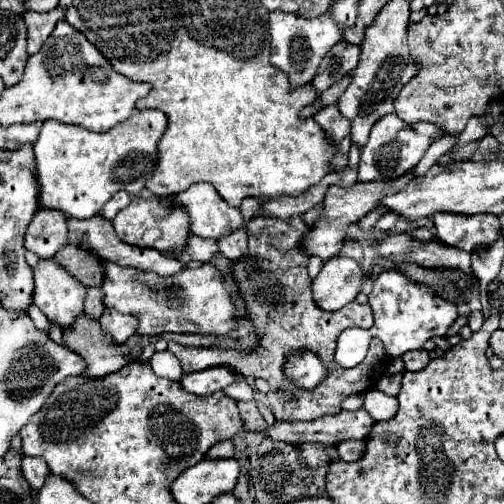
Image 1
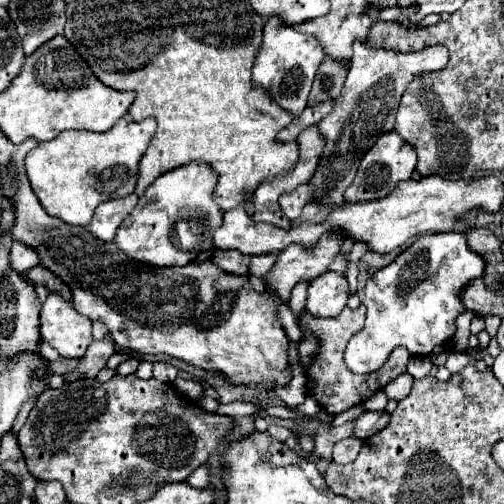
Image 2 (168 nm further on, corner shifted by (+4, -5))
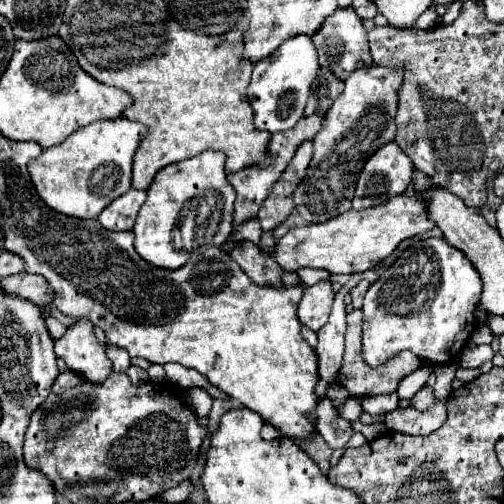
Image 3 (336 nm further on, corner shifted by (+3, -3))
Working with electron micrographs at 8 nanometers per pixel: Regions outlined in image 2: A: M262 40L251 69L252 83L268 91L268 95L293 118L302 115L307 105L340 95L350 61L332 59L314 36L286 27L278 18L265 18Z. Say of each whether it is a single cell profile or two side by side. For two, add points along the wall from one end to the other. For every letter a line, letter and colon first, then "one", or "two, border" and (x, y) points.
A: two, border (326, 55), (320, 61), (312, 81), (307, 97), (308, 104)

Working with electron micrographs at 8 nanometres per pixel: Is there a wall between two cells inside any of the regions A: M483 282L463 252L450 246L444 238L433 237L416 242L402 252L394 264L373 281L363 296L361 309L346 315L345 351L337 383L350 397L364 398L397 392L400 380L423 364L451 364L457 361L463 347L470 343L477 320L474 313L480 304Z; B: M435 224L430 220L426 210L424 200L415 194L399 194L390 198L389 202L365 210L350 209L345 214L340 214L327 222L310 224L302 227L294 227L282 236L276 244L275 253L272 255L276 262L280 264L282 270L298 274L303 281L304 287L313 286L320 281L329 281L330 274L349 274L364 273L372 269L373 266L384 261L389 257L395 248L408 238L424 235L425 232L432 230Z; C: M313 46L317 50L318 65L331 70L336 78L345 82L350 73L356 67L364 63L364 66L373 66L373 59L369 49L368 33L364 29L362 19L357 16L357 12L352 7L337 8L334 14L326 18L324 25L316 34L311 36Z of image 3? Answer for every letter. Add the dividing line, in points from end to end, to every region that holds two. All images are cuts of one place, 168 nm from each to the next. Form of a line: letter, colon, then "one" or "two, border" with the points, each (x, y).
A: two, border (361, 309), (360, 354), (369, 365), (378, 365), (403, 349), (412, 351), (424, 363)
B: two, border (296, 273), (302, 267), (322, 267), (330, 273)
C: one

